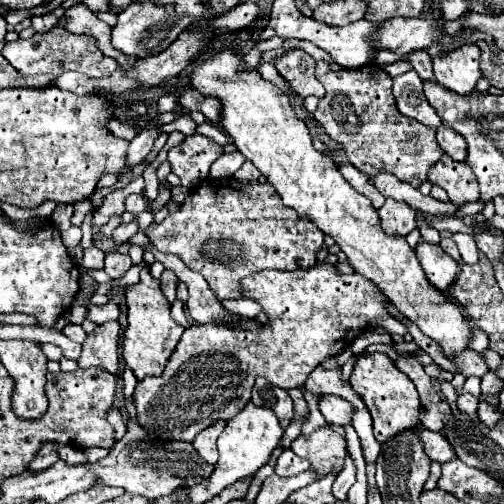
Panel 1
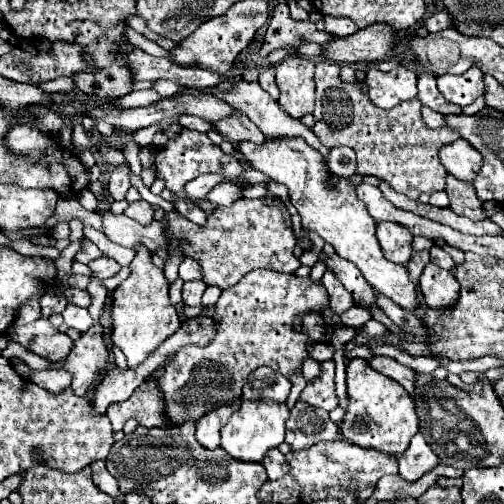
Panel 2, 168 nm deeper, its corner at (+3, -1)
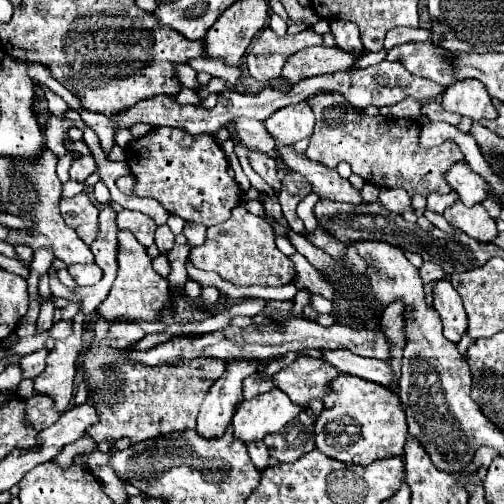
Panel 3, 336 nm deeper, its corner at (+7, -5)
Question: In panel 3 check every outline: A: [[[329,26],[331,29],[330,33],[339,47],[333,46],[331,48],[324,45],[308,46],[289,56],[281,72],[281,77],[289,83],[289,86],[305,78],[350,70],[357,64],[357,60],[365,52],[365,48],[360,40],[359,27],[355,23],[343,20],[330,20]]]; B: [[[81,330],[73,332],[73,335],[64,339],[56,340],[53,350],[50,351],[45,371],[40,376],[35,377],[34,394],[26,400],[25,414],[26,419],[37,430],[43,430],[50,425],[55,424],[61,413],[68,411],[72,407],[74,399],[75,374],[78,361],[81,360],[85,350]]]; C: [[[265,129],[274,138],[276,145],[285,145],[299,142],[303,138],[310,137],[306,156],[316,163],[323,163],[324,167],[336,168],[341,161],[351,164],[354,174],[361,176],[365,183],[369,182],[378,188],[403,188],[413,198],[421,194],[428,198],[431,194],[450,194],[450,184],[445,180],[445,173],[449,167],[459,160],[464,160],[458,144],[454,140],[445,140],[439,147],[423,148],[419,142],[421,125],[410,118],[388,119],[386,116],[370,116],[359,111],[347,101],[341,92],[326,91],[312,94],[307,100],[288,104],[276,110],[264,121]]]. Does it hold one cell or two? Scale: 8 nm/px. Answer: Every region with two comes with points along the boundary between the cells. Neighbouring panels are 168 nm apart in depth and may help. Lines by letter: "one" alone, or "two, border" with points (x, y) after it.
A: two, border (337, 47), (351, 50), (355, 54), (360, 55)
B: two, border (35, 391), (47, 394), (53, 400), (54, 406), (61, 412)
C: two, border (307, 100), (314, 117), (310, 136)

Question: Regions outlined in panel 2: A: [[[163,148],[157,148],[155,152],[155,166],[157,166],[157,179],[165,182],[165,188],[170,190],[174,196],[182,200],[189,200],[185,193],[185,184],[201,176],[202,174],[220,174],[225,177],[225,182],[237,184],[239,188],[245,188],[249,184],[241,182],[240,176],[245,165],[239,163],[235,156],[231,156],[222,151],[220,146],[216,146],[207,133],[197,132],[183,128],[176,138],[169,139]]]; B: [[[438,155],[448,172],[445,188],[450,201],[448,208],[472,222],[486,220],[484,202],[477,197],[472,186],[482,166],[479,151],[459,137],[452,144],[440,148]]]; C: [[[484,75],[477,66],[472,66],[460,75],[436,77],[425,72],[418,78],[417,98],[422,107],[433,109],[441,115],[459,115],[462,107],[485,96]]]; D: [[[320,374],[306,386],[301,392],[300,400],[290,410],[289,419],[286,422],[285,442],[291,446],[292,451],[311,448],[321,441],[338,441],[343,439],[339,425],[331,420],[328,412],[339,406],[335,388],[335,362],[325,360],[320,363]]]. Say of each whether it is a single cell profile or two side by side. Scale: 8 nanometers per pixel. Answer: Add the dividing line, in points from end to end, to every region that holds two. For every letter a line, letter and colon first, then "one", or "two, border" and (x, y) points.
A: one
B: two, border (448, 175), (450, 174), (463, 182), (471, 183)
C: two, border (437, 77), (436, 84), (440, 93), (450, 103), (455, 103), (461, 107)
D: two, border (300, 400), (322, 408), (327, 413)

